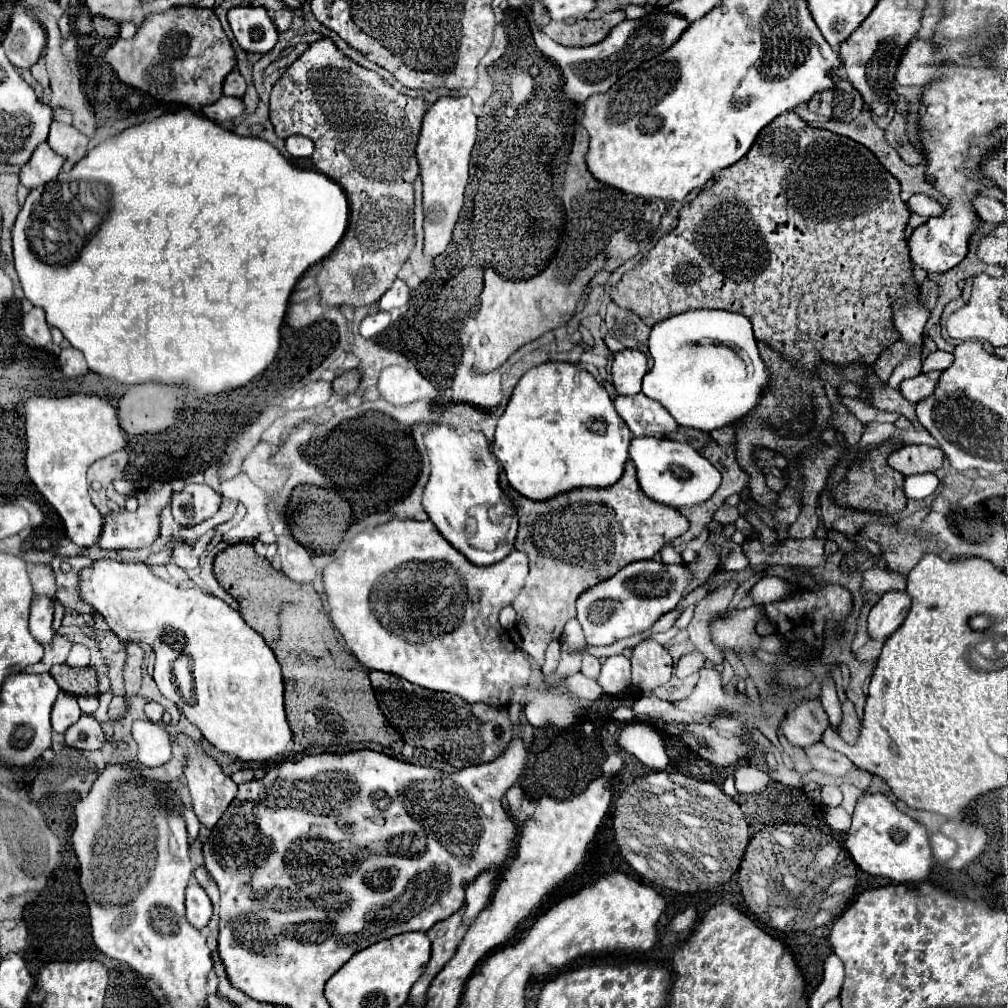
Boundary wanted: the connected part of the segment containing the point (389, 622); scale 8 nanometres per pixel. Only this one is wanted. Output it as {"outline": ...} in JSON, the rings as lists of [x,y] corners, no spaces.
{"outline":[[[392,519],[388,523],[382,523],[382,525],[376,525],[372,529],[366,529],[362,533],[358,533],[350,541],[348,549],[338,559],[334,559],[330,565],[326,565],[326,569],[324,569],[324,587],[326,587],[326,601],[328,601],[332,623],[340,631],[340,635],[344,637],[348,649],[358,657],[358,661],[364,667],[402,677],[402,679],[406,679],[406,681],[410,681],[410,683],[414,683],[418,687],[424,687],[424,689],[454,693],[454,695],[462,697],[466,703],[486,703],[486,705],[494,705],[494,707],[508,707],[512,689],[514,687],[524,687],[524,685],[530,683],[532,663],[524,655],[522,649],[518,649],[516,645],[510,643],[508,633],[498,623],[498,613],[500,613],[500,609],[504,609],[506,605],[510,605],[514,601],[518,591],[524,587],[526,575],[528,575],[528,555],[524,551],[514,549],[506,559],[502,559],[502,561],[498,561],[494,565],[478,567],[478,565],[470,563],[462,553],[454,551],[454,547],[446,545],[446,539],[442,539],[438,535],[438,531],[436,531],[436,527],[432,523],[414,521],[414,519]]]}

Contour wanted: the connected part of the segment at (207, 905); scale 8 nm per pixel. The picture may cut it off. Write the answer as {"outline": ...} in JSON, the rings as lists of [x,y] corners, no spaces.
{"outline":[[[190,883],[186,889],[186,919],[192,927],[202,929],[212,917],[212,901],[198,883]]]}

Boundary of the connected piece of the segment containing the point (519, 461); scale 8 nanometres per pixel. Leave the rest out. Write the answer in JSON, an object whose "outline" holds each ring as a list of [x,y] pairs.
{"outline":[[[548,361],[532,367],[516,385],[494,435],[494,455],[498,457],[514,491],[532,501],[548,501],[578,487],[610,487],[622,473],[628,459],[632,433],[616,413],[608,391],[586,371],[572,363]]]}

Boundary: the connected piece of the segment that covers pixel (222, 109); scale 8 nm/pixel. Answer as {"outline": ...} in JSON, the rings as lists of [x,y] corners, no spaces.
{"outline":[[[220,97],[210,107],[202,107],[202,115],[216,123],[232,121],[238,115],[242,115],[242,111],[244,111],[244,103],[240,99],[230,99],[230,97]]]}

